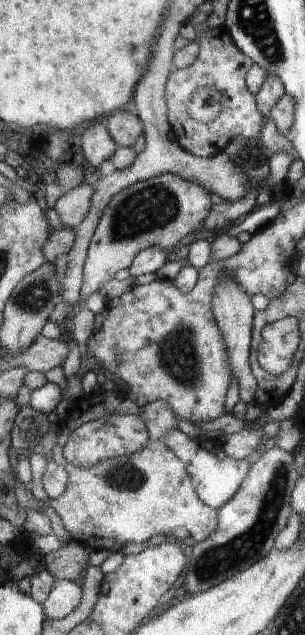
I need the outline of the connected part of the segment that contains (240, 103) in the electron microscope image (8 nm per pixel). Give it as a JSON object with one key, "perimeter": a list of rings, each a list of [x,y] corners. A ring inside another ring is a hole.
{"perimeter":[[[226,25],[207,29],[197,42],[200,44],[198,60],[188,68],[174,69],[170,74],[166,88],[167,116],[175,140],[188,152],[199,157],[218,156],[236,136],[244,136],[247,140],[260,137],[266,118],[258,108],[256,94],[248,88],[247,74],[254,62],[234,44]],[[202,86],[212,86],[222,94],[222,112],[210,124],[196,122],[188,112],[192,94]]]}

